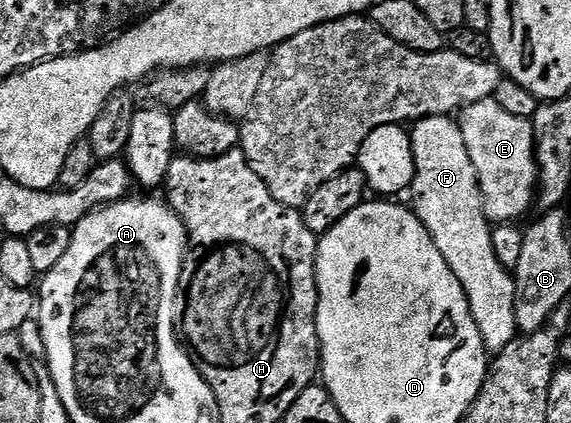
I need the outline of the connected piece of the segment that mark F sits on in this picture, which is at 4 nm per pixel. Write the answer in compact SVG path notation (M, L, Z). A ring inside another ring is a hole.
M429 115L412 124L411 138L415 157L412 210L423 221L427 233L431 233L435 249L443 253L443 261L451 265L451 273L459 277L486 351L499 352L519 335L515 321L515 275L499 265L499 257L495 257L491 245L493 227L485 215L481 180L471 161L471 153L467 153L461 124L447 115Z

